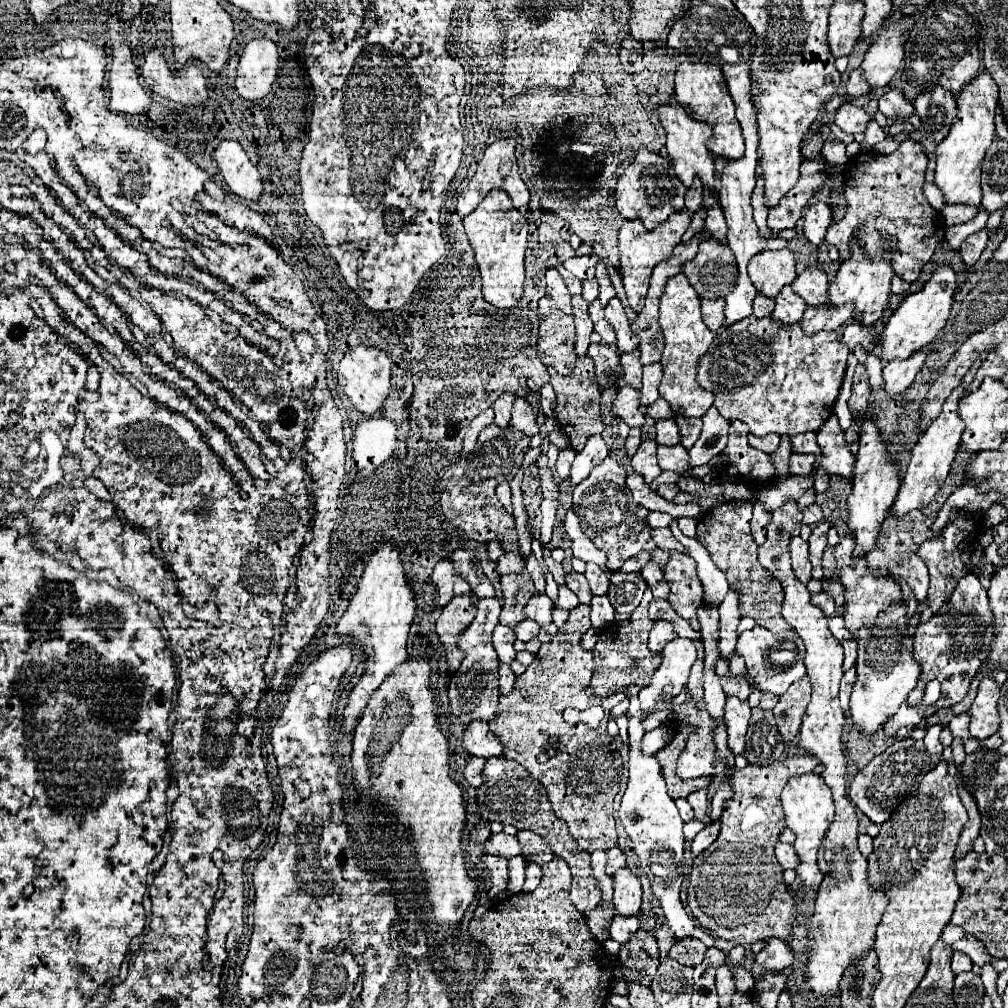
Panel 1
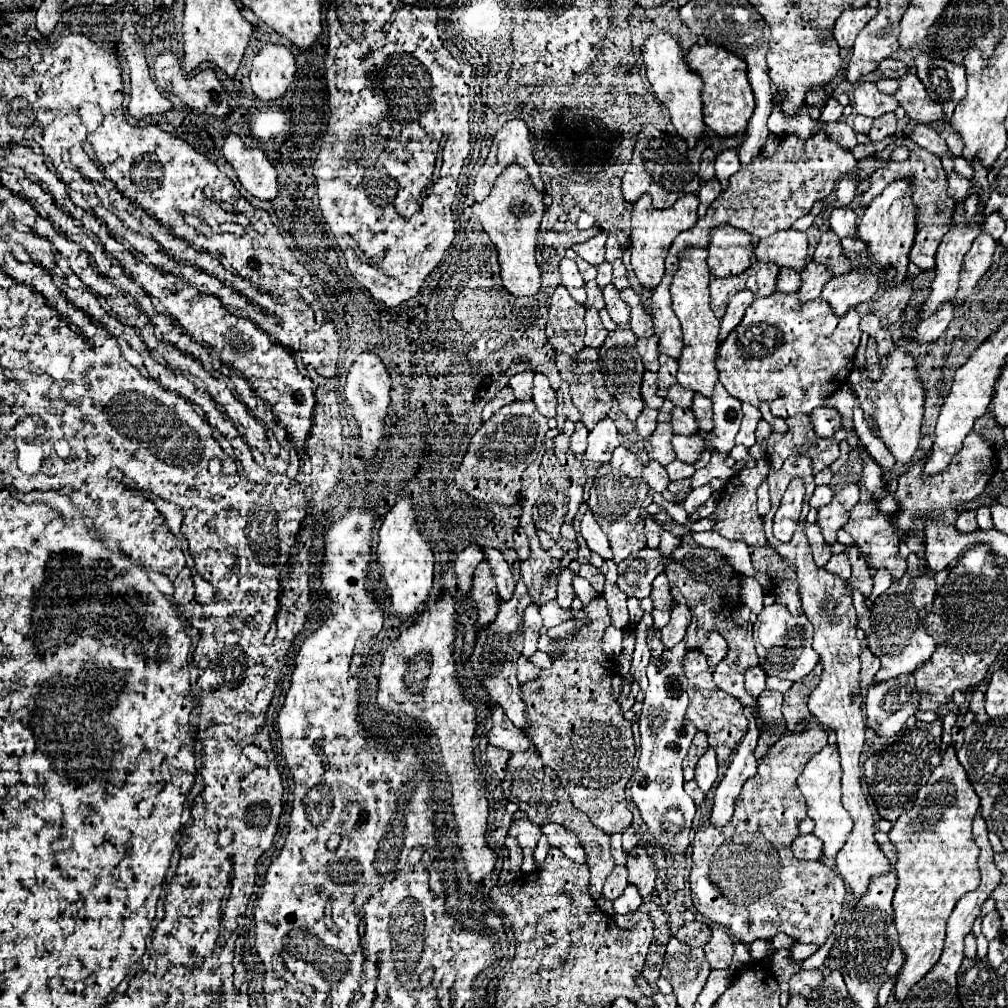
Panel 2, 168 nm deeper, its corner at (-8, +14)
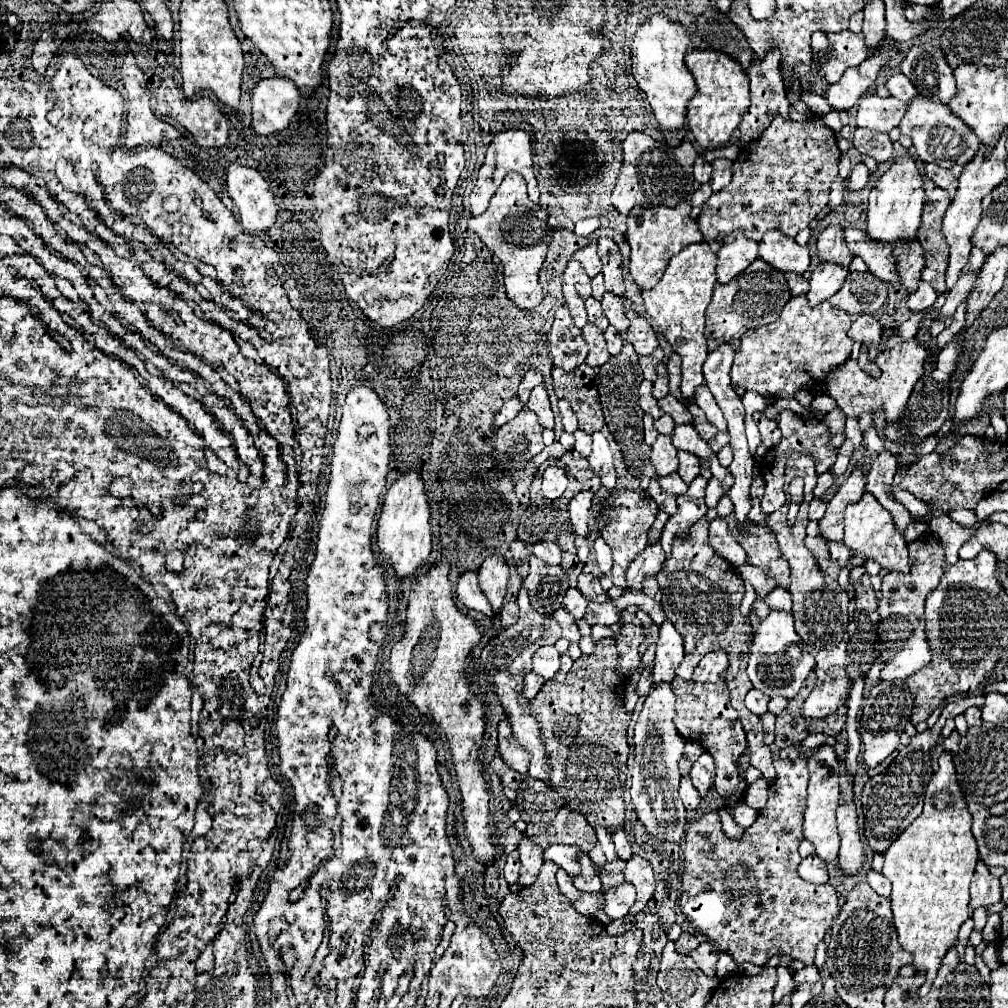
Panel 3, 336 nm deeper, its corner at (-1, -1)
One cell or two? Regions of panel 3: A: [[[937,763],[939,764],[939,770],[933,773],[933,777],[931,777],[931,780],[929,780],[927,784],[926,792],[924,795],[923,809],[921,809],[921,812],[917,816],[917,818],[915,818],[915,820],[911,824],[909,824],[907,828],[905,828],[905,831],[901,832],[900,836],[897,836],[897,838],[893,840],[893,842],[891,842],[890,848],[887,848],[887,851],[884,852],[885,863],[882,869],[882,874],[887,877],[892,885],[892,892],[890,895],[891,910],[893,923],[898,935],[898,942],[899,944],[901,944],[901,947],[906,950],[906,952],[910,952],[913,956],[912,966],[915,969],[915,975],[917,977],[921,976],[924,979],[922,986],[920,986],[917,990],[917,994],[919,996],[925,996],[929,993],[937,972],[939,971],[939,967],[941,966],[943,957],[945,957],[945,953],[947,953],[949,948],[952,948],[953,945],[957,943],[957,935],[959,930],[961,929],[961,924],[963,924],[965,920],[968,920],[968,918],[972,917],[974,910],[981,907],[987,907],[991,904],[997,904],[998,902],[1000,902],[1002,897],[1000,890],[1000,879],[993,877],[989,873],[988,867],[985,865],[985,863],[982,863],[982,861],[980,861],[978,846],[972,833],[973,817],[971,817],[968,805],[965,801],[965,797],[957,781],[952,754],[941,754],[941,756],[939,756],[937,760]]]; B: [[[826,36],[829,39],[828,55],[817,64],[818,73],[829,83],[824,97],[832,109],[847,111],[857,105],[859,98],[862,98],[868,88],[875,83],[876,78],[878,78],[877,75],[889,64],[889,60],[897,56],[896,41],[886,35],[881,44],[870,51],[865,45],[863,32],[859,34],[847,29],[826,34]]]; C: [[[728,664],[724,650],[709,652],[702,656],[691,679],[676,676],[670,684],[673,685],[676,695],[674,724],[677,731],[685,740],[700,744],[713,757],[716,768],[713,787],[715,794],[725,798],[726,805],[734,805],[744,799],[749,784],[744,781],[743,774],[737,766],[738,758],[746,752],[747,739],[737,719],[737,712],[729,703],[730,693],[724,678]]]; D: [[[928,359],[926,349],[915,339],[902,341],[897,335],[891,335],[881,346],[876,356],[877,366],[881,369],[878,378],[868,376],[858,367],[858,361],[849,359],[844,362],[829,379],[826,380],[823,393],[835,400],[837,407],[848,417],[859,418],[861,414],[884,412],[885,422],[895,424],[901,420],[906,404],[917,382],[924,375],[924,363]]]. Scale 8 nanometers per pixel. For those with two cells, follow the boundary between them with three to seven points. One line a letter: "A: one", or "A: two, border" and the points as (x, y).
A: two, border (979, 861), (975, 864), (969, 882), (968, 906), (972, 911)
B: two, border (870, 51), (862, 61), (855, 66), (850, 66), (835, 82), (829, 85)
C: one
D: one

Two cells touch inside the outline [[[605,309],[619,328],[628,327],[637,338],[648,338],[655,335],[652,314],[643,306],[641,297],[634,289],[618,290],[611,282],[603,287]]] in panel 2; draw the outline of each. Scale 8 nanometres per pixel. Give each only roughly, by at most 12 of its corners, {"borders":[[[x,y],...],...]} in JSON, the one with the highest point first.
{"borders":[[[612,282],[603,287],[605,309],[619,328],[628,327],[630,305]],[[634,289],[619,290],[631,308],[628,328],[637,338],[655,335],[652,314]]]}

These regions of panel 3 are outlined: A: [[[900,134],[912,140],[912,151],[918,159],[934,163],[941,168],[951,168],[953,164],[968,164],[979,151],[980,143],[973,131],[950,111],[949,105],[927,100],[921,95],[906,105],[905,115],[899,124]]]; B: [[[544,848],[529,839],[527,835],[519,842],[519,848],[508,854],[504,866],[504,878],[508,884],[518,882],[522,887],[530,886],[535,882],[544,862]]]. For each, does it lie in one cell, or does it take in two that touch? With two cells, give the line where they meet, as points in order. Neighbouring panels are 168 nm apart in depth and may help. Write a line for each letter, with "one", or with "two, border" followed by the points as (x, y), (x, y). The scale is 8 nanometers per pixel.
A: one
B: two, border (516, 849), (519, 854), (518, 881)

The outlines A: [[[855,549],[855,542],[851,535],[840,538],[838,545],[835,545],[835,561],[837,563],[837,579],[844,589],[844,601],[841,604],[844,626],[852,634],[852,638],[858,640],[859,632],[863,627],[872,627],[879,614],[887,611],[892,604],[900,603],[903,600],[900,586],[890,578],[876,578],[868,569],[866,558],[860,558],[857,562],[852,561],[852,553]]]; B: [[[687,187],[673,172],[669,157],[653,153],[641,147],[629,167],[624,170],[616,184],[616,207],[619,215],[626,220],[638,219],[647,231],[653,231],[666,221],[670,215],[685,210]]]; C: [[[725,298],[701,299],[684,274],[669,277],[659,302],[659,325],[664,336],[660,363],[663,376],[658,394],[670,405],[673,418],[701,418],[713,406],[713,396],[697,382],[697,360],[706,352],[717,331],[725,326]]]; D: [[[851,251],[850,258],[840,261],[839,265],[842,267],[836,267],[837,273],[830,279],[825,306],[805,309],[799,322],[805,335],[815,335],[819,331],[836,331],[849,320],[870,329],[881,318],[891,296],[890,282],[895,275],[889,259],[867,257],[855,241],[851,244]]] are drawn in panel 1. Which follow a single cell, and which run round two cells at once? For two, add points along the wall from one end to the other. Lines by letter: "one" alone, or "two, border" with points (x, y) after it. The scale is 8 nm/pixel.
A: one
B: one
C: two, border (701, 299), (700, 316), (705, 326), (715, 333)
D: two, border (825, 306), (849, 304), (852, 307), (851, 319)

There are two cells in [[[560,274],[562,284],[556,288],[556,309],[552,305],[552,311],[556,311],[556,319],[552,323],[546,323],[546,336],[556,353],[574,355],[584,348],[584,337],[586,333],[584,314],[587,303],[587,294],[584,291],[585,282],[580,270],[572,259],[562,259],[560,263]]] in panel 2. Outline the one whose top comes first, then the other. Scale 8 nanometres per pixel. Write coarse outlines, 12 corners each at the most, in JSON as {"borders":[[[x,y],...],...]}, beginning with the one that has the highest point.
{"borders":[[[562,259],[562,285],[586,307],[585,282],[575,261]],[[562,284],[546,336],[556,353],[585,346],[586,307]]]}

